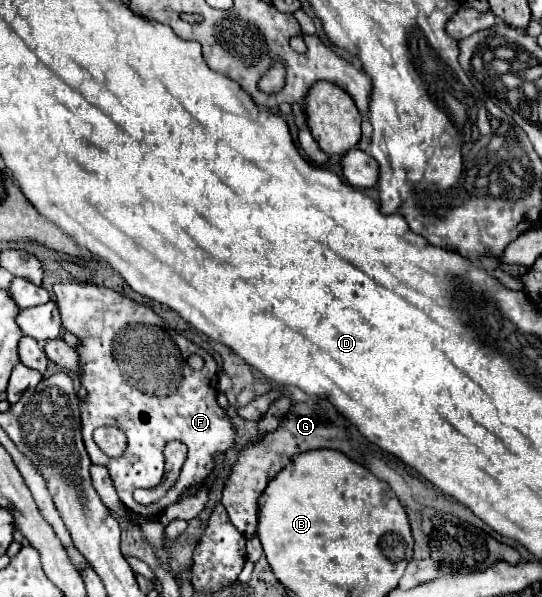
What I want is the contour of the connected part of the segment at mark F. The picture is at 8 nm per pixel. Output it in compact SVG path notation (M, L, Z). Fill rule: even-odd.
M76 280L58 282L54 284L54 292L58 298L64 328L82 340L78 354L84 368L82 382L88 394L86 398L80 400L80 416L82 416L82 438L86 452L92 464L102 464L110 470L114 488L124 506L128 506L136 514L154 516L162 512L168 504L174 504L188 486L202 482L212 470L212 456L216 452L226 452L234 442L232 424L216 402L218 366L206 350L202 350L188 338L180 336L176 330L166 332L162 344L166 342L170 344L170 350L174 348L174 354L170 352L170 358L174 358L174 362L178 364L178 380L174 384L174 390L170 390L164 396L144 392L142 390L144 380L156 378L160 360L152 356L150 352L152 346L146 346L144 354L144 344L128 342L124 332L134 324L158 326L160 318L150 308L136 304L130 298L124 298L122 294L108 290L104 286L96 286L92 282L76 282ZM190 354L200 354L204 358L202 370L196 372L188 368L186 358ZM100 426L116 426L126 434L128 446L120 458L106 456L94 442L92 434ZM170 440L180 440L188 446L188 458L180 470L180 476L176 484L168 490L168 494L162 496L160 502L152 502L148 506L138 504L132 498L132 492L136 488L154 488L162 482L164 476L162 450Z

